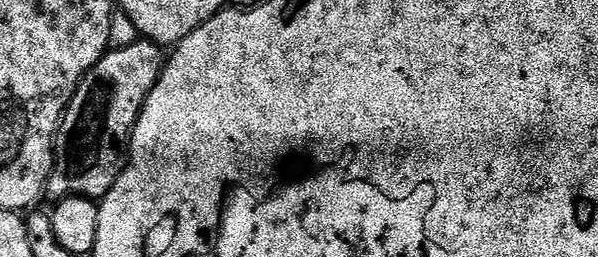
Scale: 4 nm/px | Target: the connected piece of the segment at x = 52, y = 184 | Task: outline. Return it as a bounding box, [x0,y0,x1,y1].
[47,38,165,202]

